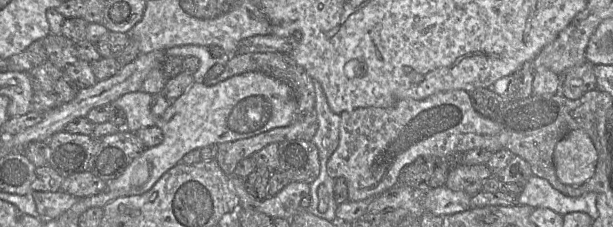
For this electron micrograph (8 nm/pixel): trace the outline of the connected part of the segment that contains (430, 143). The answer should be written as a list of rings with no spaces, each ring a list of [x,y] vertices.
[[[450,90],[433,94],[422,100],[403,99],[389,108],[358,108],[340,115],[339,145],[329,158],[327,173],[330,177],[343,178],[348,189],[349,201],[374,198],[398,183],[404,167],[419,157],[447,157],[466,153],[472,149],[485,149],[494,153],[502,148],[499,141],[501,127],[498,123],[478,113],[465,90]]]

